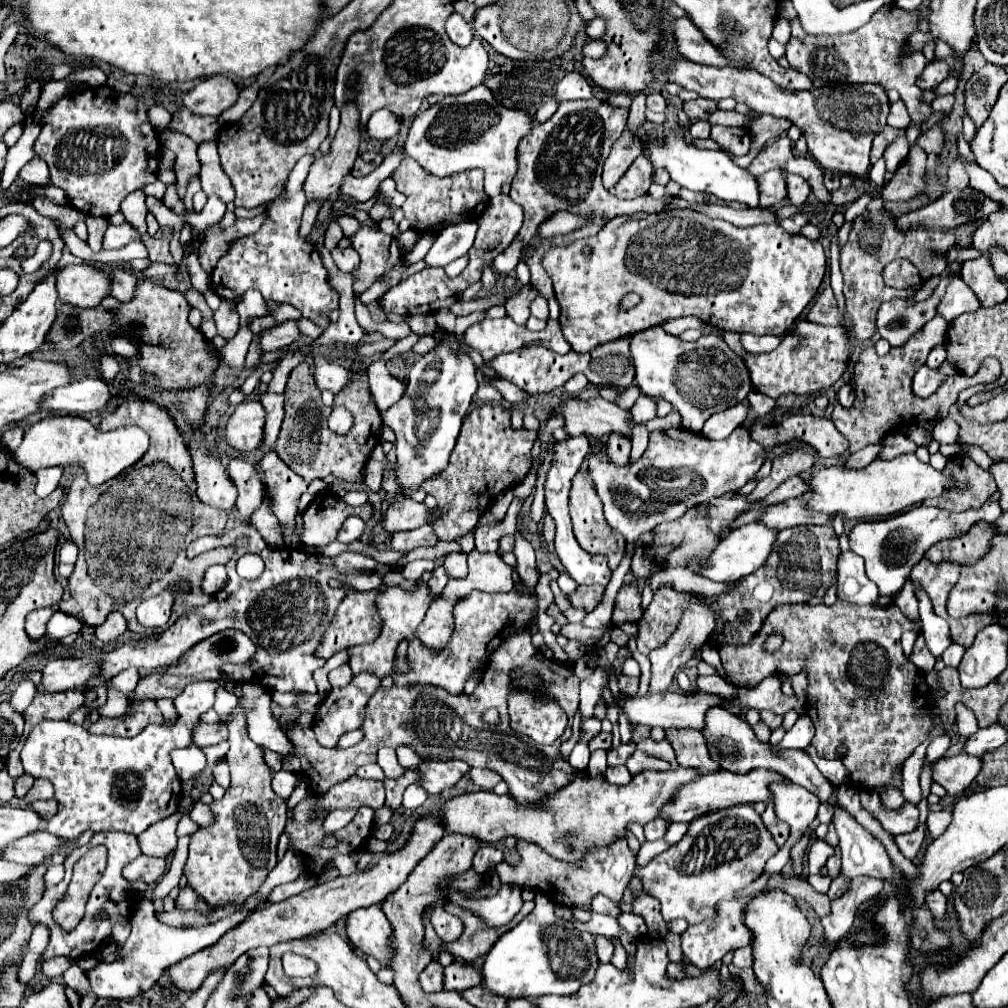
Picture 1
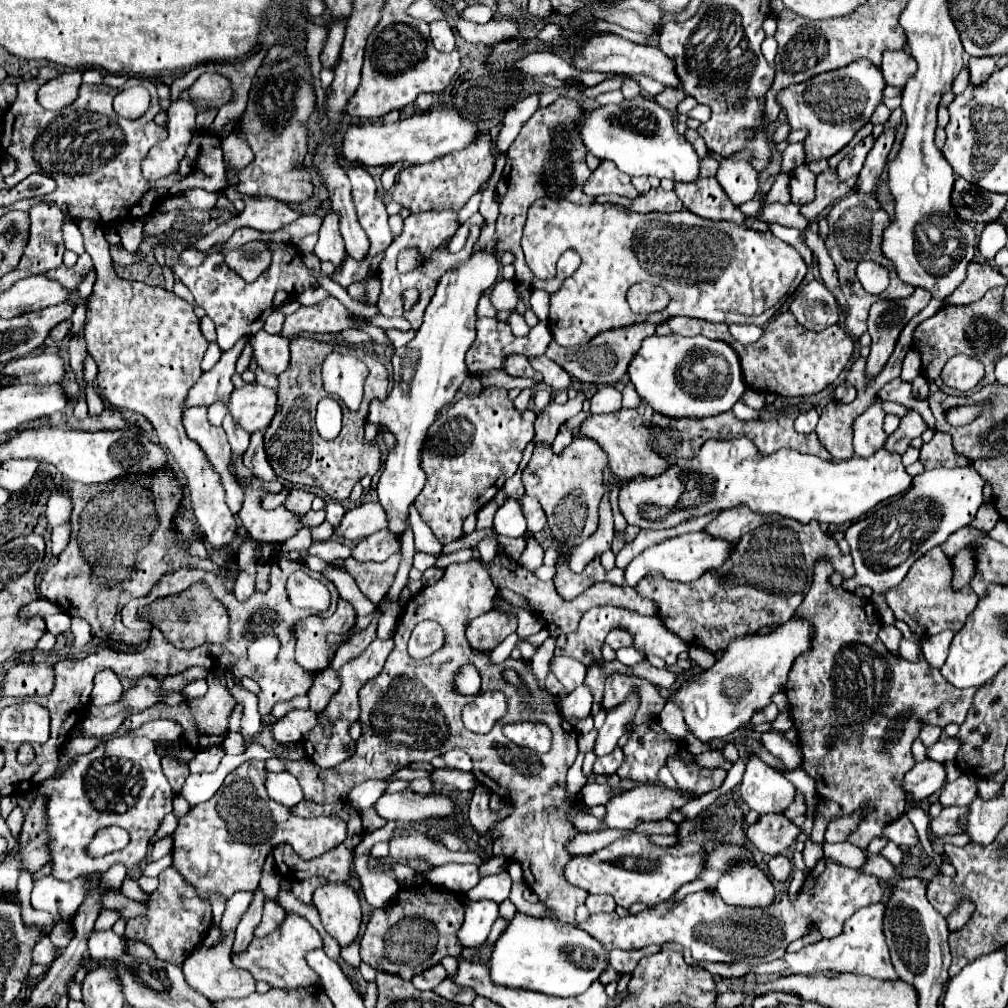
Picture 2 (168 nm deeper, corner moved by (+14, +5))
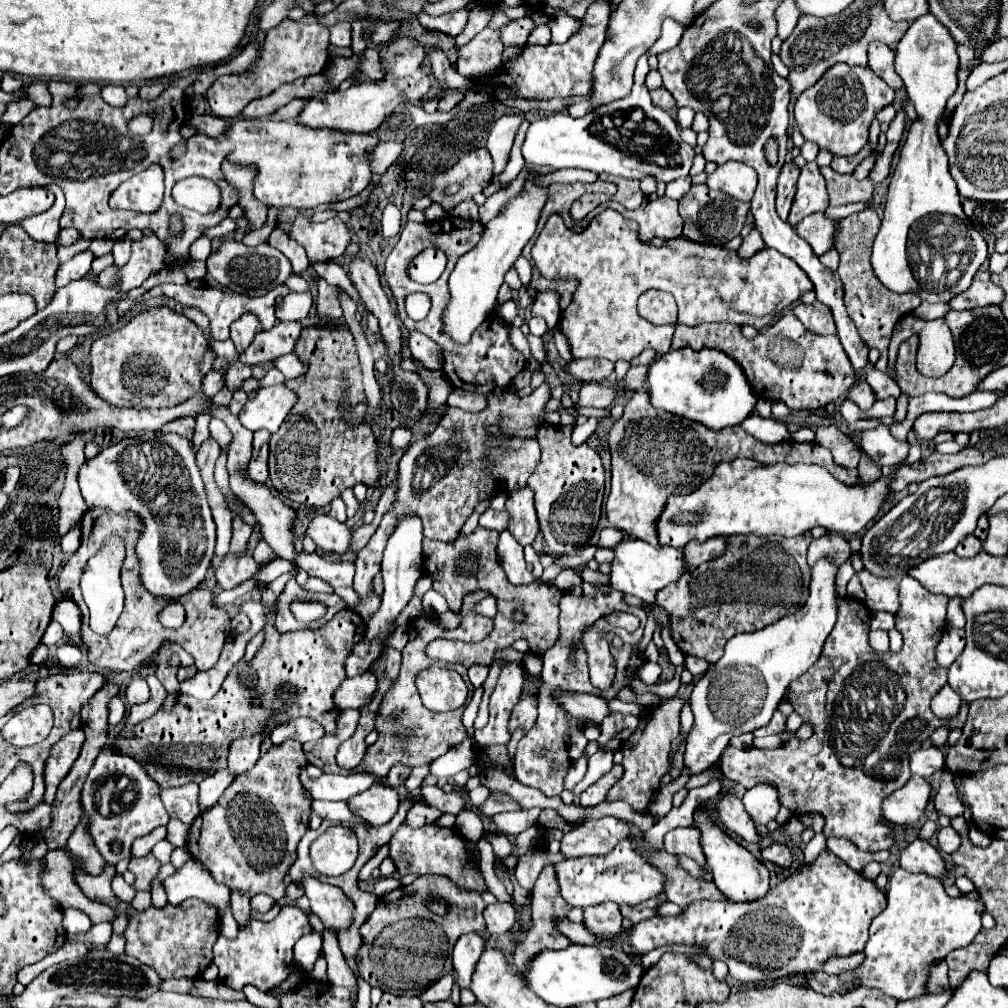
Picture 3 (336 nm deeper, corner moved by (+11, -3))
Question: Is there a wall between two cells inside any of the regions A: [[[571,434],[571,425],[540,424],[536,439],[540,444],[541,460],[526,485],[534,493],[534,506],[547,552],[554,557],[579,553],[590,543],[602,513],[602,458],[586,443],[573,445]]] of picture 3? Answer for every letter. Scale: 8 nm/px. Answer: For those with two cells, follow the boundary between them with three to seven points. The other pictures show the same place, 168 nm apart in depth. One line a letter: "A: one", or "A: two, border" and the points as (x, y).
A: one

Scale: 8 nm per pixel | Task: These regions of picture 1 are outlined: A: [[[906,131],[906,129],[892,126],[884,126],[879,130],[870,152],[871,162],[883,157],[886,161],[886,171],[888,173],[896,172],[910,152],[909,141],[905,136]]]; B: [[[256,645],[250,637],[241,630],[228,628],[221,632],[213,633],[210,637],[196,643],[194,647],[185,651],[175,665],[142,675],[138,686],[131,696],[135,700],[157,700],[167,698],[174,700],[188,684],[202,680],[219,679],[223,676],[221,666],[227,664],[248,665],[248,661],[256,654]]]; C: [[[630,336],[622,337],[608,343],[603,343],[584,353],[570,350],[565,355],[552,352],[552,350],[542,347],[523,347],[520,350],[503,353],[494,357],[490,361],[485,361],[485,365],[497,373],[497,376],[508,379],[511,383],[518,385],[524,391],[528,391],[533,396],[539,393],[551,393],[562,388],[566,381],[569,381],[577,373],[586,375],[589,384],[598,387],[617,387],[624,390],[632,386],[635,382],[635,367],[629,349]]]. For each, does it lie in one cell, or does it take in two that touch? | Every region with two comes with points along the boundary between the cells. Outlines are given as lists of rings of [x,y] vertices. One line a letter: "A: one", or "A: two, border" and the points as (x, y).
A: two, border (904, 136), (898, 136), (883, 151), (883, 156)
B: one
C: one

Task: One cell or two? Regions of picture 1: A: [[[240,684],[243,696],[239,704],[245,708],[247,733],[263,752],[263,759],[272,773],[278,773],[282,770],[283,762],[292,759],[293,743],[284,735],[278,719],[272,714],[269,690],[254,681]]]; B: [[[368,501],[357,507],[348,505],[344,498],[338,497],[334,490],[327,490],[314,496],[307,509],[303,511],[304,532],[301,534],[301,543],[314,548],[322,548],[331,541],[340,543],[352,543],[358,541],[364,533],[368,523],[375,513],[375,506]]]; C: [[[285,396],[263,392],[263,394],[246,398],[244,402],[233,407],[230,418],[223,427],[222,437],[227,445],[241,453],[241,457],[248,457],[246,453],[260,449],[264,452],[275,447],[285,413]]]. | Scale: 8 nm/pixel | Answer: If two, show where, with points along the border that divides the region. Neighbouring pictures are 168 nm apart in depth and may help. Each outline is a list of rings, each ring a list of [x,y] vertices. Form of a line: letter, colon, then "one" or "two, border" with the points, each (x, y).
A: two, border (259, 746), (262, 744), (270, 748), (283, 761)
B: two, border (365, 522), (359, 516), (351, 514), (338, 528), (335, 539)
C: two, border (258, 397), (257, 399), (264, 411), (260, 448)

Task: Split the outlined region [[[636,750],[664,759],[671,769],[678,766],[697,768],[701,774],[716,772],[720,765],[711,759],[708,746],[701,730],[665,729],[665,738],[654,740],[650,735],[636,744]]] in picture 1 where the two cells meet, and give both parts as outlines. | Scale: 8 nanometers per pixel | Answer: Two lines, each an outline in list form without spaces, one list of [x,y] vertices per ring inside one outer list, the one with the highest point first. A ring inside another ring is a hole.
[[[665,729],[665,739],[676,752],[676,761],[684,768],[697,768],[701,774],[716,772],[720,765],[711,759],[701,730]]]
[[[650,735],[648,738],[644,738],[636,744],[636,750],[644,751],[648,755],[652,755],[654,757],[658,757],[659,759],[664,759],[670,763],[671,769],[675,769],[679,766],[676,761],[676,752],[672,749],[672,745],[666,741],[666,739],[662,740],[654,740]]]

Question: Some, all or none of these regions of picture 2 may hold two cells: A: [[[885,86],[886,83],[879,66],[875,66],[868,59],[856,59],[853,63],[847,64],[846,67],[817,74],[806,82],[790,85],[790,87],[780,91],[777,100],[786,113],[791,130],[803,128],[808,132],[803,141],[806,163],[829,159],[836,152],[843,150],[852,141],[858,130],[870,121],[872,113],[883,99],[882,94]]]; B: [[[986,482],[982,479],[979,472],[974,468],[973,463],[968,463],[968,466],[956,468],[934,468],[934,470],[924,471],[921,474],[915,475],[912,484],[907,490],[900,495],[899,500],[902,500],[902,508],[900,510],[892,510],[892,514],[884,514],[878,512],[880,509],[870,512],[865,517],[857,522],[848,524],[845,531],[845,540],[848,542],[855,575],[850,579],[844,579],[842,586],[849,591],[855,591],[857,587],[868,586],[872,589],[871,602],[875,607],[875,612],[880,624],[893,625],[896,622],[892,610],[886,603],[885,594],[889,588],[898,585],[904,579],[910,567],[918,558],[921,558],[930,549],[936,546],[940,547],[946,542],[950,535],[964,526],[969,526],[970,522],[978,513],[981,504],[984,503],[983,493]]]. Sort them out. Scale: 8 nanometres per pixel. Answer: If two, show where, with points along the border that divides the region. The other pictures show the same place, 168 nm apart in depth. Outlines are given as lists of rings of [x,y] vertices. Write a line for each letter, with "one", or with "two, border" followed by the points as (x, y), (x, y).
A: one
B: one

